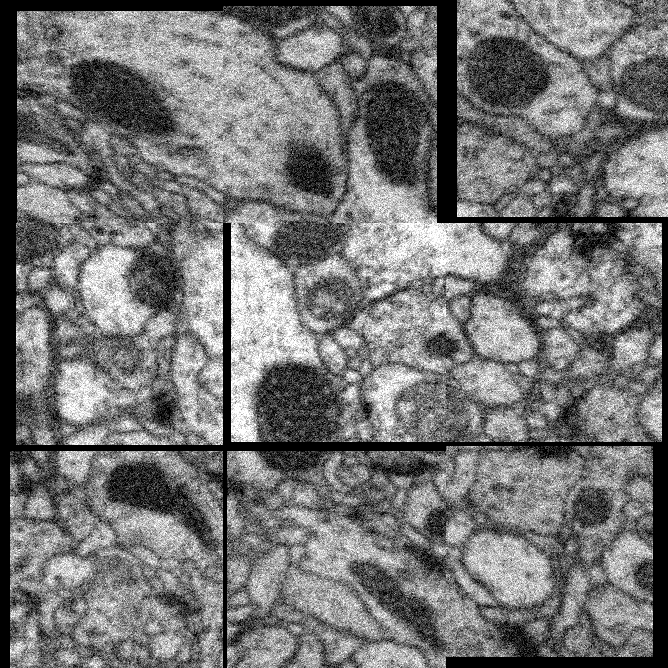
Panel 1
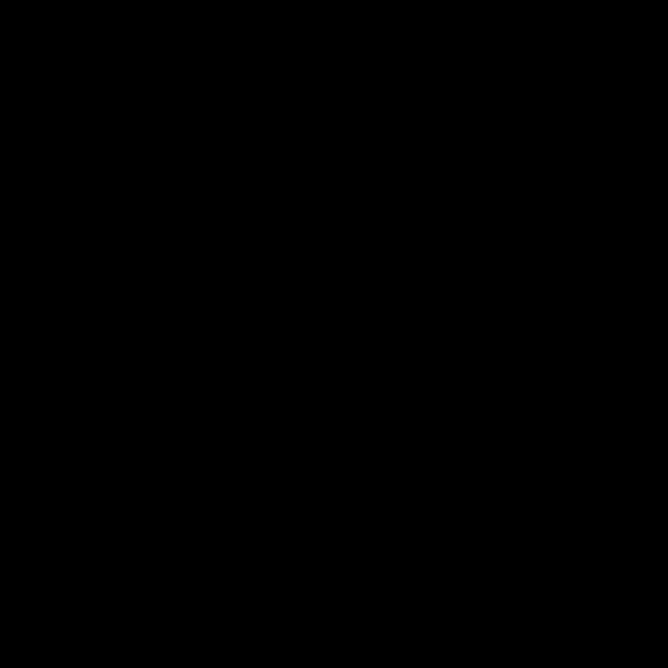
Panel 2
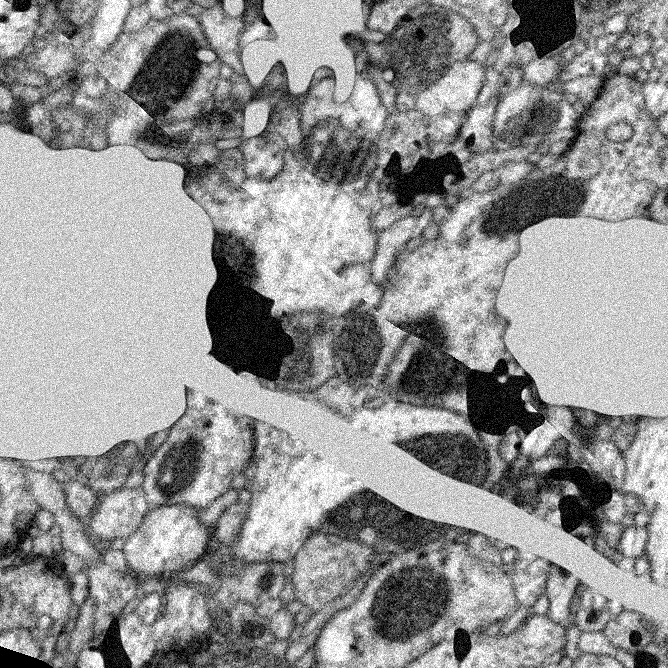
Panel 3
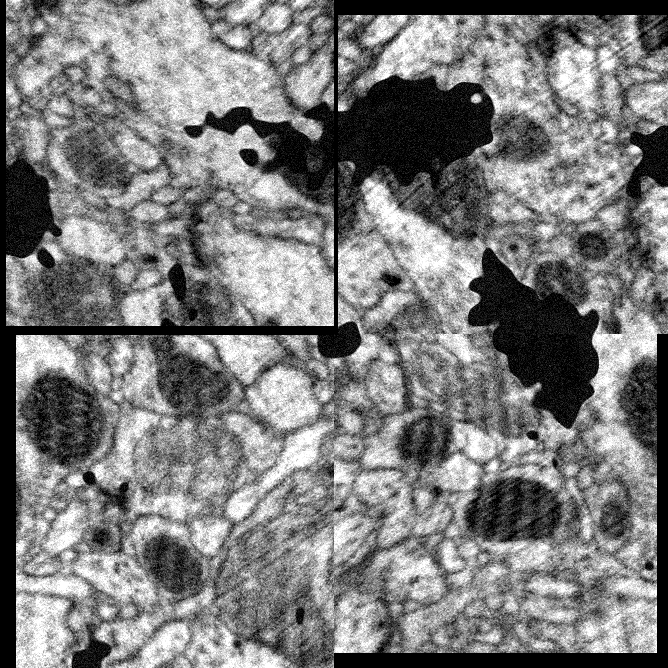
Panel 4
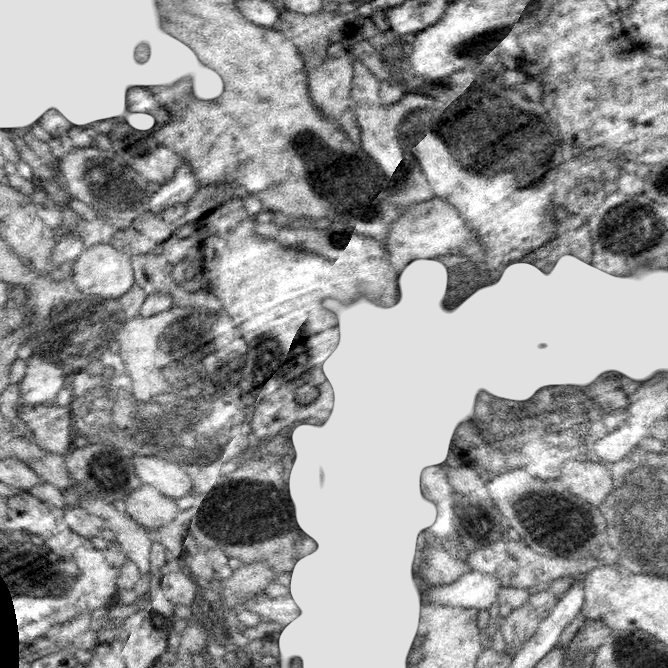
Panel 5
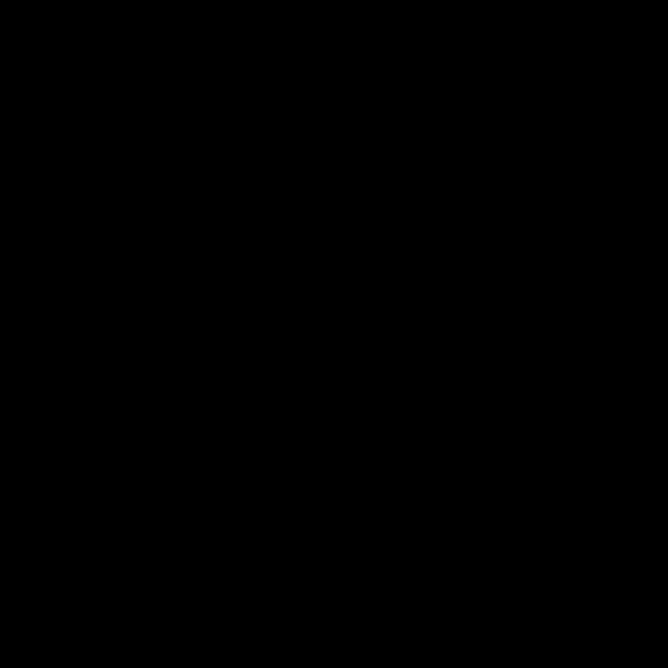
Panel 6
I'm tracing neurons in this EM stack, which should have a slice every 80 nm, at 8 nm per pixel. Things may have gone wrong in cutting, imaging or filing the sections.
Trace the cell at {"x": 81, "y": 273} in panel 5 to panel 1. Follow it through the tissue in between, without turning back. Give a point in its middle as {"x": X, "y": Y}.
{"x": 42, "y": 203}

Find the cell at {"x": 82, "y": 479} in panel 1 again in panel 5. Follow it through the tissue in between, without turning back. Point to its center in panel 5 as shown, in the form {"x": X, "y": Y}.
{"x": 149, "y": 508}

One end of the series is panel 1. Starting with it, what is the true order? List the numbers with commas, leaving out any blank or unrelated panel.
1, 3, 4, 5

